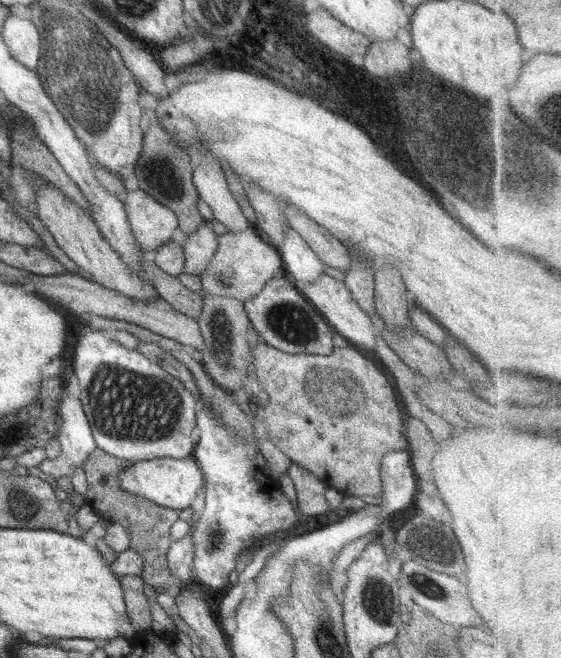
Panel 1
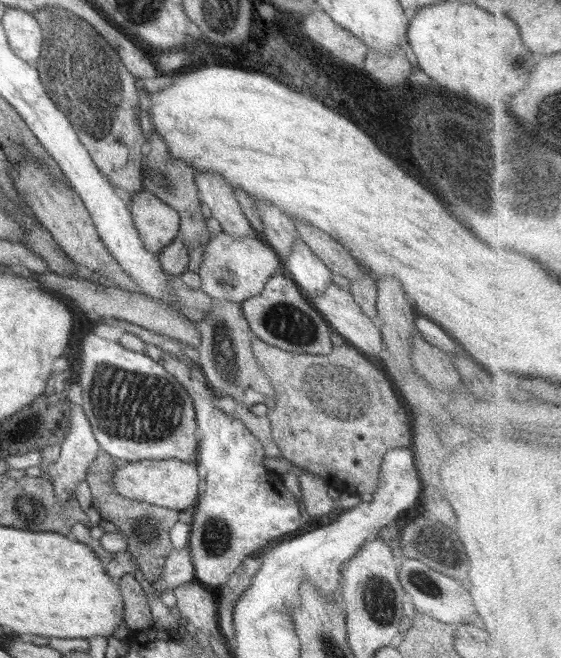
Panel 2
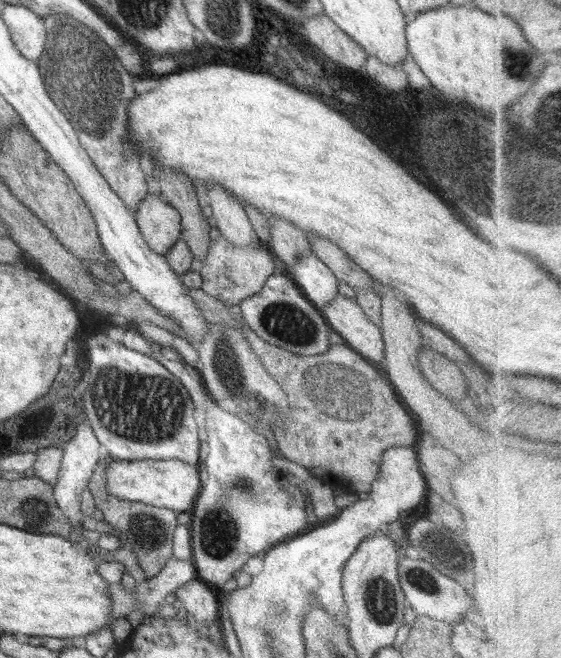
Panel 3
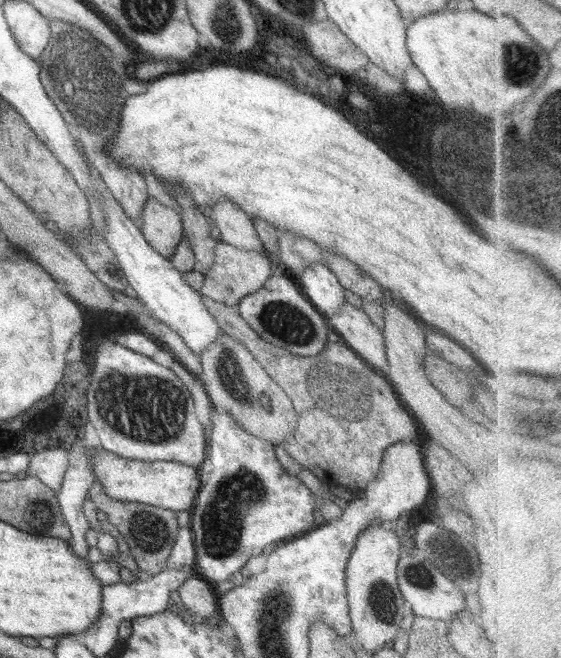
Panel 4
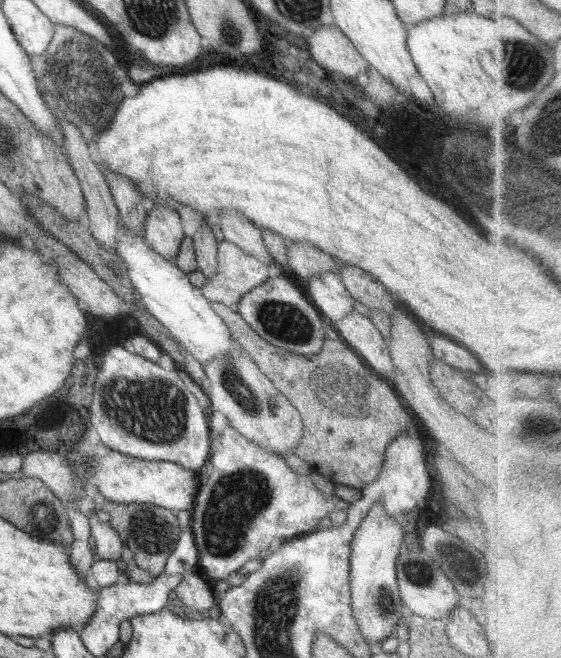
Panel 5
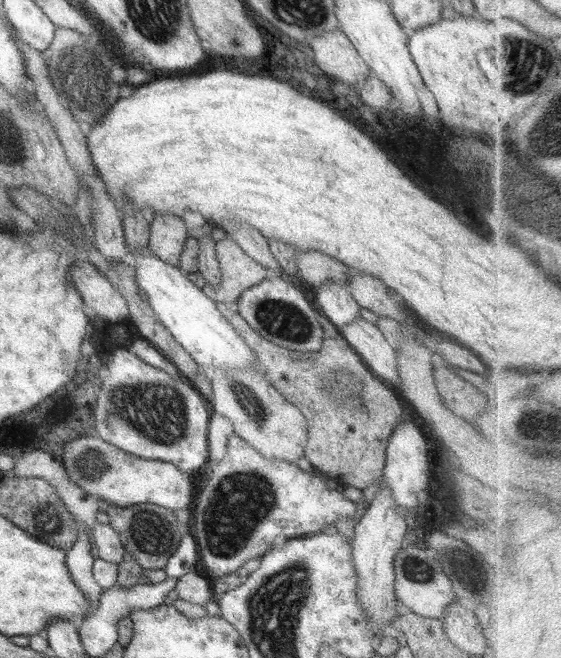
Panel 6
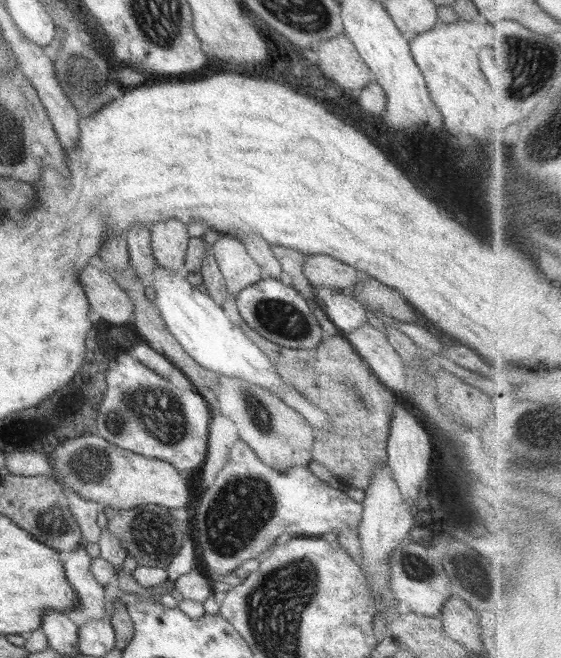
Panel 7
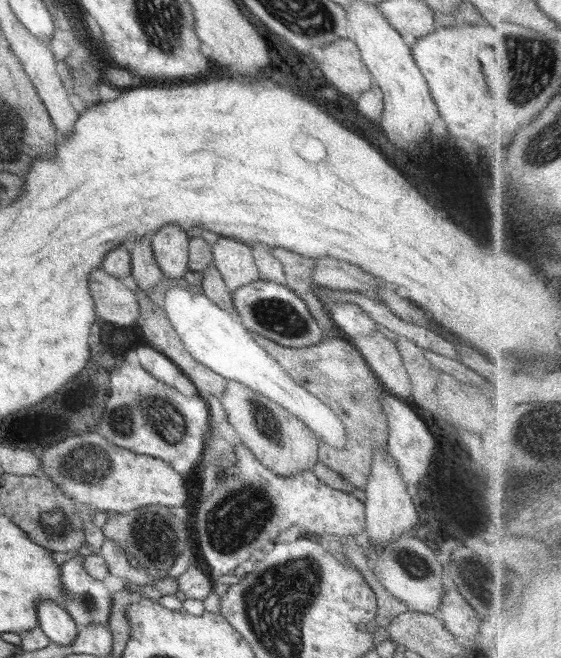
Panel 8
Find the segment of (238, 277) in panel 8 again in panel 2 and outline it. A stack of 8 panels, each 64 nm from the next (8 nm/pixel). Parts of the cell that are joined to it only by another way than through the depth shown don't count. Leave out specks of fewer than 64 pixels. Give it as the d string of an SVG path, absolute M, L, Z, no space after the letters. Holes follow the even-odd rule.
M223 231L211 237L204 254L202 264L197 270L202 280L199 289L213 300L228 300L240 304L264 290L267 280L276 274L282 261L263 239L254 236L250 239L235 240Z

